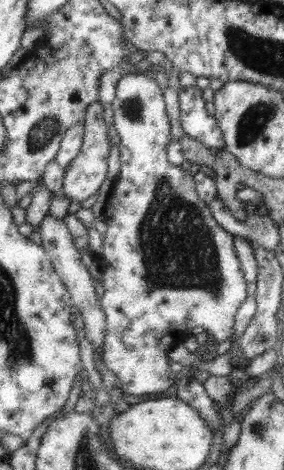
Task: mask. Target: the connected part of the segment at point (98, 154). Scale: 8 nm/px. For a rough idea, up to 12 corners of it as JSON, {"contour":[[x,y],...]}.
{"contour":[[100,103],[87,107],[83,146],[67,167],[70,201],[95,195],[108,172],[109,131]]}

